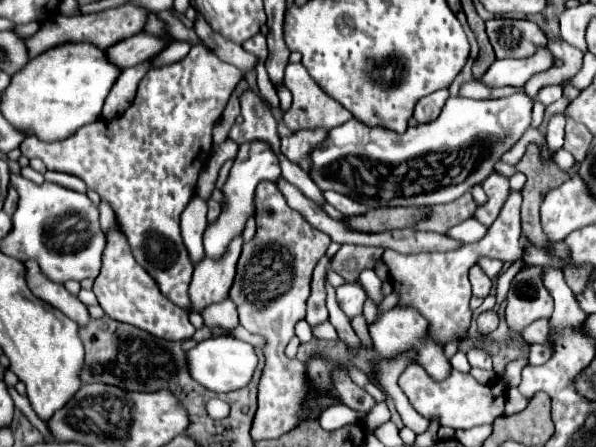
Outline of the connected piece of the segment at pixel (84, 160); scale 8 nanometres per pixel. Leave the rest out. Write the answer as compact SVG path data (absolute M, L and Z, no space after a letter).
M195 43L181 61L149 69L149 73L139 81L131 107L121 117L97 119L63 141L45 143L35 135L27 135L19 145L25 157L37 157L47 165L47 169L75 175L83 179L89 189L97 191L99 197L111 205L117 223L131 245L135 261L153 275L161 293L183 309L189 305L187 287L191 283L193 265L179 235L179 215L193 197L199 171L211 155L213 125L219 121L231 91L241 79L243 77L237 67L217 59L217 55L213 55L213 51L209 51L203 43Z

